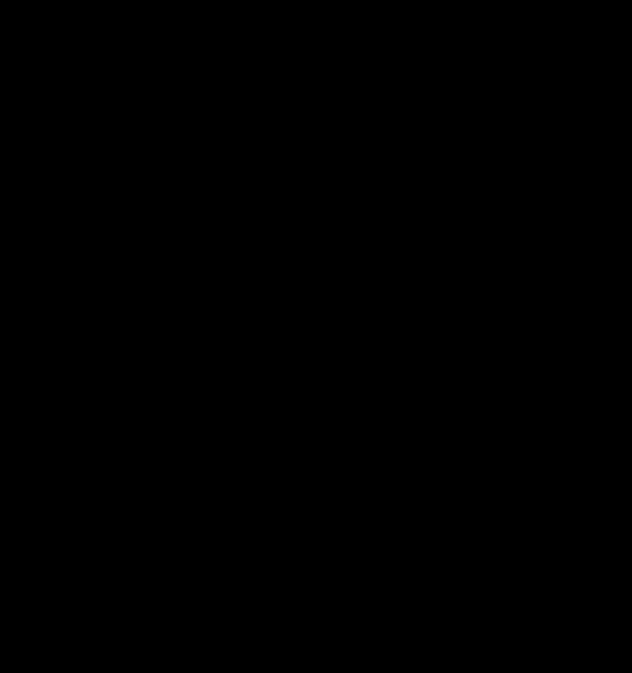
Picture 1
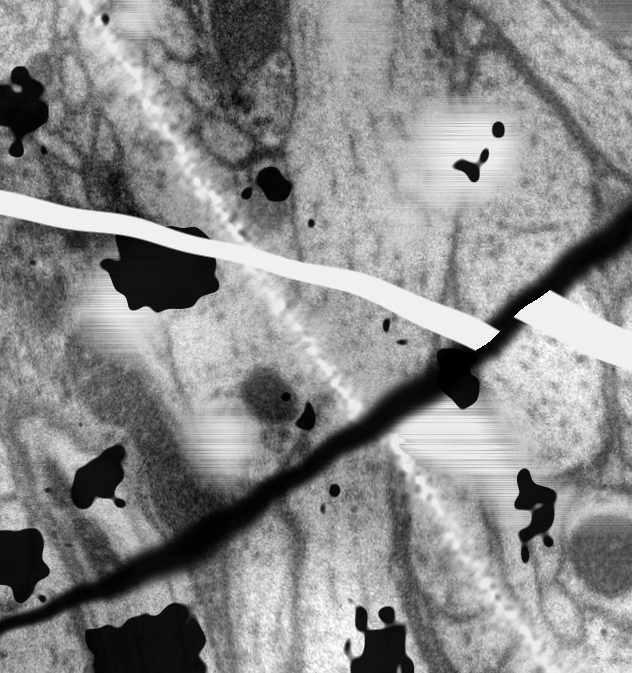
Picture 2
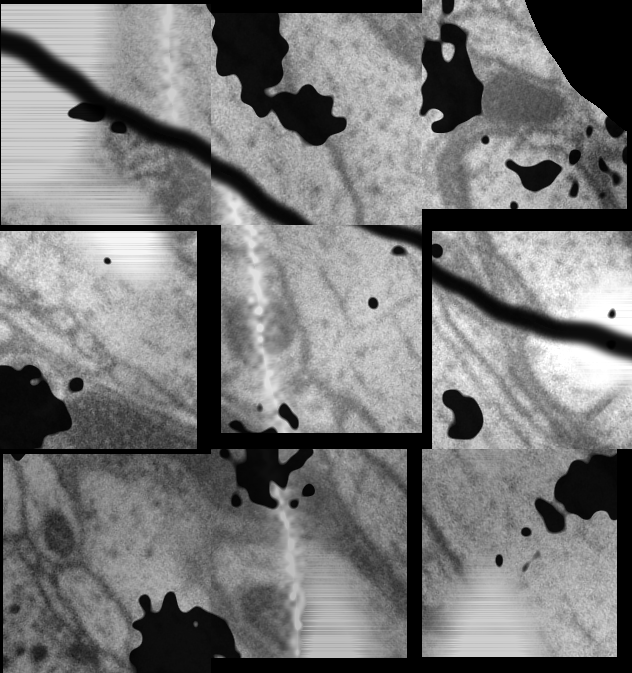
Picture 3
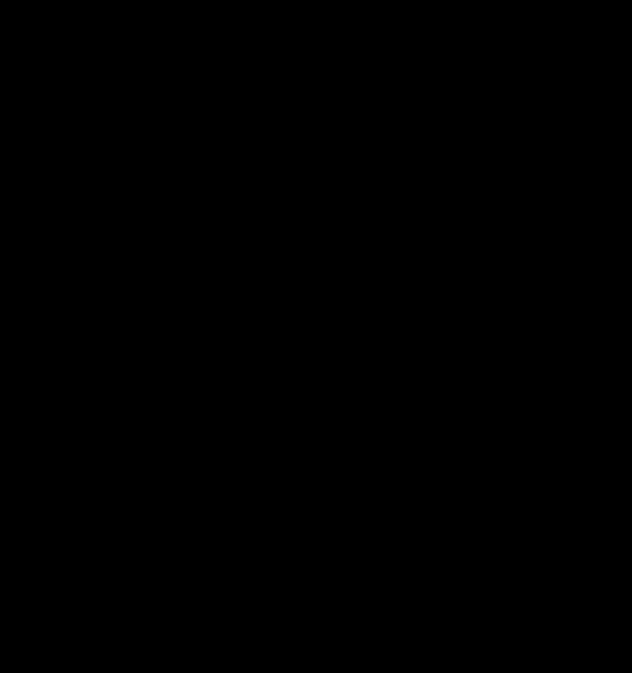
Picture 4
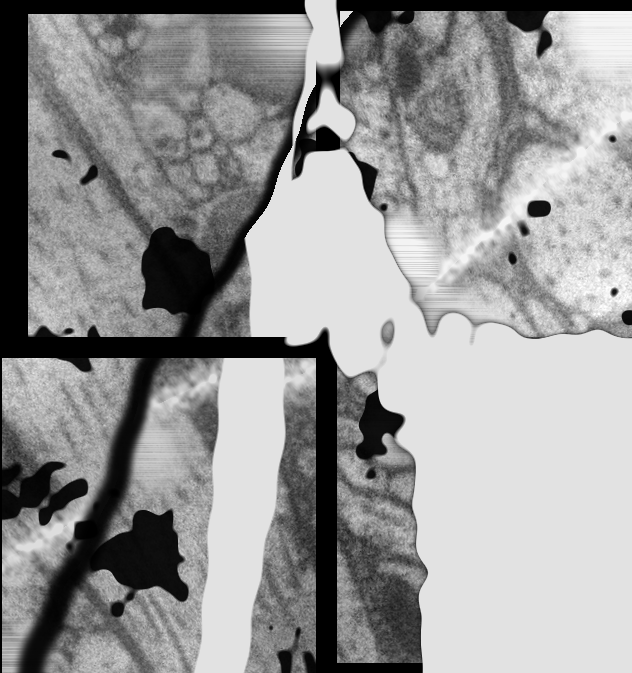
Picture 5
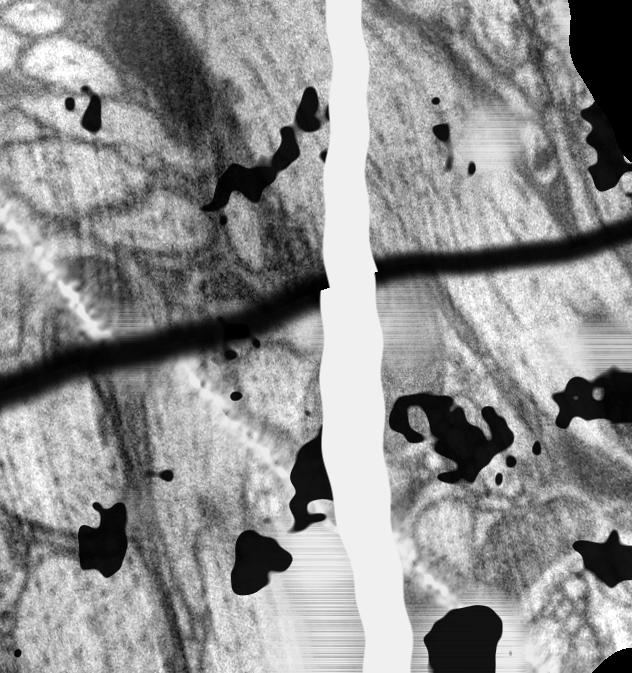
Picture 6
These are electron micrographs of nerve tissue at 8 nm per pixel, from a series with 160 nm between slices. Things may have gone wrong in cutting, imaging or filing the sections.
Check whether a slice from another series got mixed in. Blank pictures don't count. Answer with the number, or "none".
none

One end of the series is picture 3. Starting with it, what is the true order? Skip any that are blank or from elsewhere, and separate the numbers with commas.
3, 2, 6, 5

